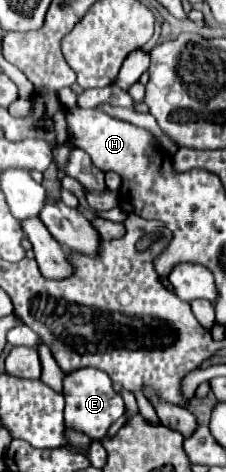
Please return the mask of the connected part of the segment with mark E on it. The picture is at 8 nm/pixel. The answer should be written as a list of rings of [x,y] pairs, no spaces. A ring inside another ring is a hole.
[[[82,367],[66,373],[62,383],[62,395],[66,399],[66,409],[64,409],[66,427],[78,433],[84,433],[94,441],[100,441],[102,437],[106,437],[110,425],[124,415],[124,401],[114,391],[108,373],[94,367]]]

